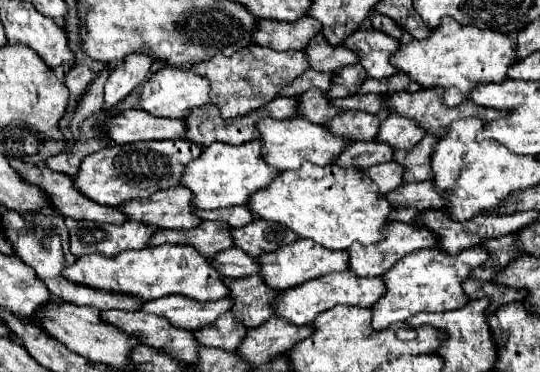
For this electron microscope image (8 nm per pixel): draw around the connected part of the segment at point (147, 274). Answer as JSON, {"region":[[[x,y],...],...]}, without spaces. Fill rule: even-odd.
{"region":[[[175,245],[145,247],[135,251],[123,251],[111,259],[99,253],[83,255],[73,265],[63,269],[63,277],[69,279],[71,283],[99,291],[135,295],[141,301],[151,301],[173,293],[185,295],[195,301],[215,301],[227,297],[227,287],[223,287],[221,275],[193,247],[175,247]]]}

